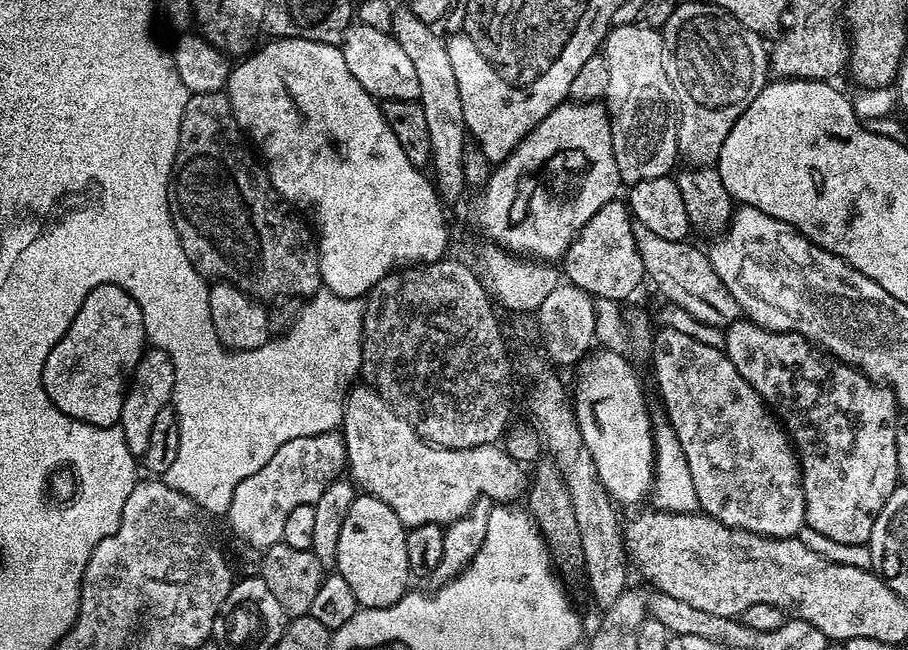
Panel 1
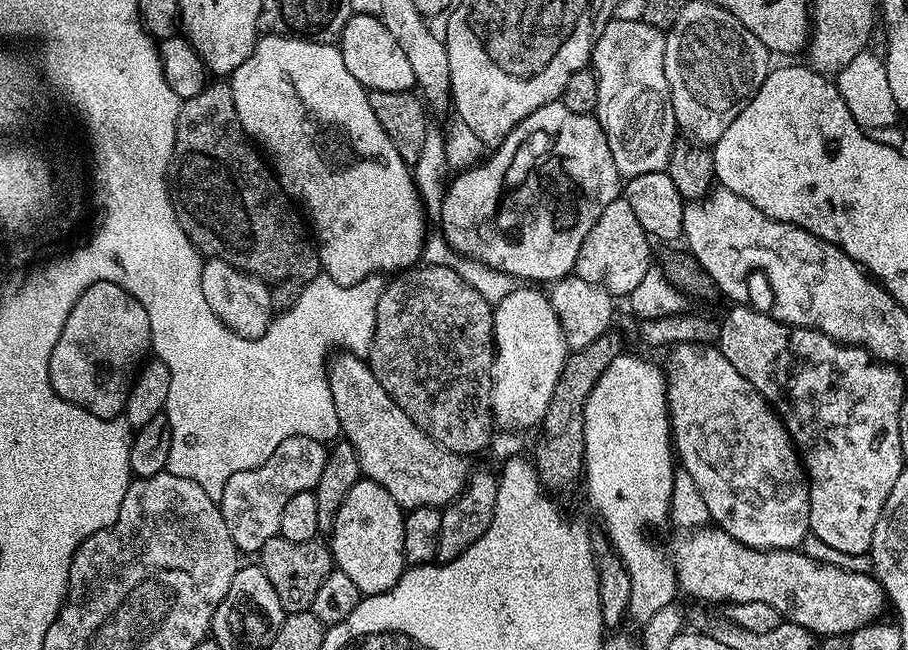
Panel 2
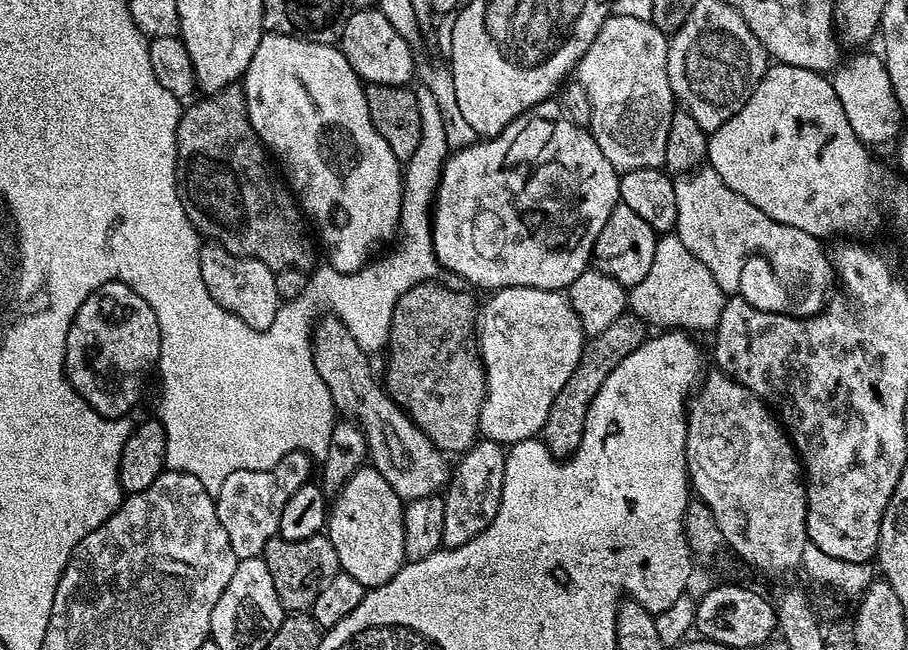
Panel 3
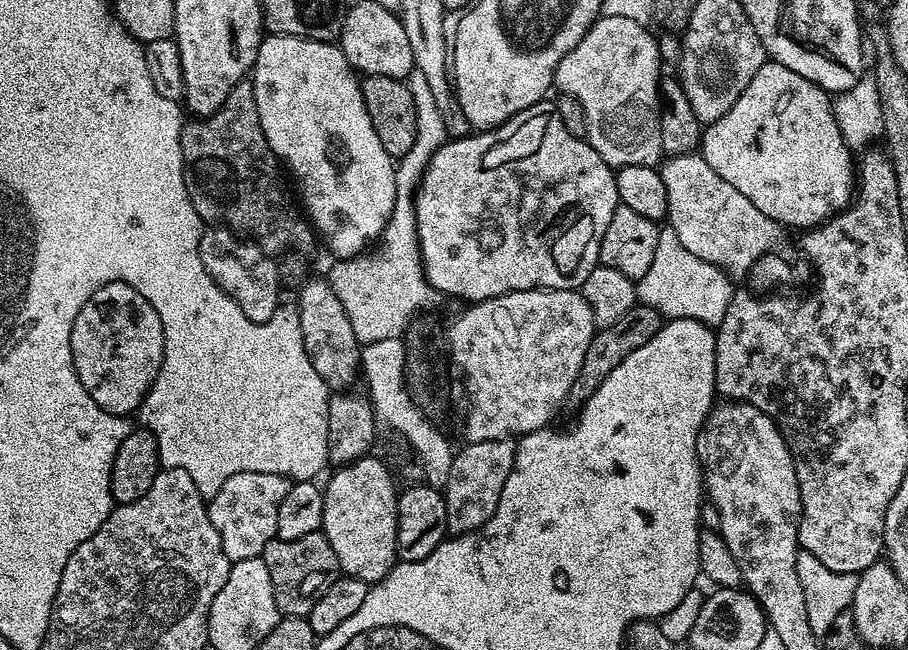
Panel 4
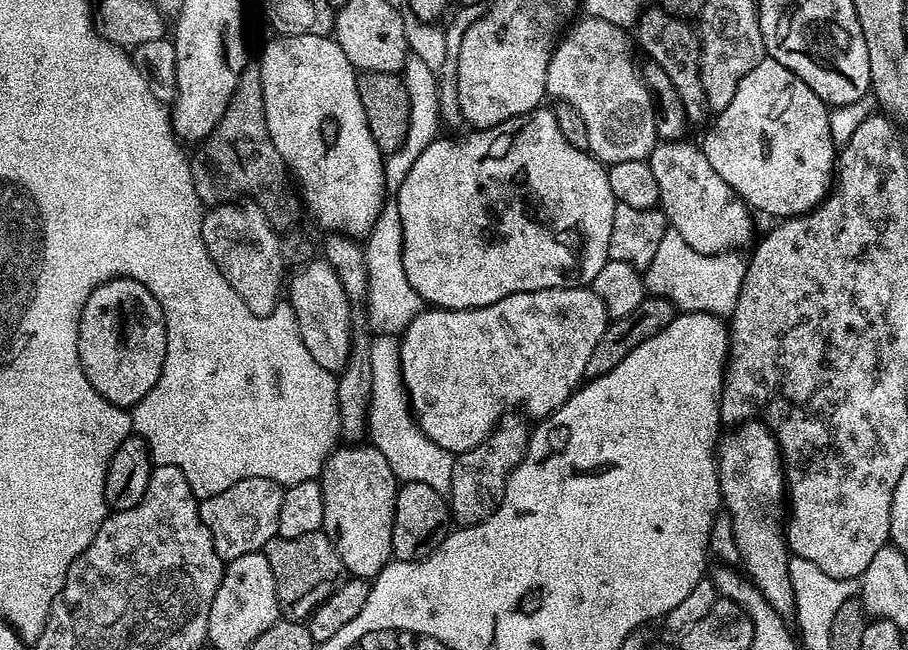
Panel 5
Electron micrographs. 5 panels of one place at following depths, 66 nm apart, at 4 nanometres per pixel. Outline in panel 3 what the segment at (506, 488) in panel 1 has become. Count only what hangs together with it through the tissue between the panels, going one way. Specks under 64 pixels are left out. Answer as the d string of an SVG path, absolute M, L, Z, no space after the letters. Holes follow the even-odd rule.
M324 314L317 319L312 329L312 357L322 382L326 382L326 390L330 390L330 398L337 413L343 414L349 420L355 420L366 434L368 460L371 467L376 468L378 474L386 478L386 482L390 482L390 490L394 490L394 494L398 494L405 502L437 495L450 479L450 464L444 461L447 460L445 453L437 449L430 437L392 400L385 385L380 380L376 381L376 376L368 365L369 353L358 346L354 334L350 334L347 326L336 316Z

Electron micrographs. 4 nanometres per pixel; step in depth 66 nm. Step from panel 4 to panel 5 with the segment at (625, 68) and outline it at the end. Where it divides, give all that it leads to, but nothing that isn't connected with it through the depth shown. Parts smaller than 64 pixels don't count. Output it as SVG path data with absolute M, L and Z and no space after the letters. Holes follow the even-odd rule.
M593 16L583 19L577 19L561 35L556 47L553 48L546 70L545 93L551 99L553 96L553 101L574 106L574 110L582 114L582 122L586 122L588 135L587 151L591 152L601 164L607 166L614 162L647 160L658 143L658 137L654 126L652 96L644 84L641 69L638 64L636 68L636 60L632 57L633 41L625 29L610 22L602 22Z

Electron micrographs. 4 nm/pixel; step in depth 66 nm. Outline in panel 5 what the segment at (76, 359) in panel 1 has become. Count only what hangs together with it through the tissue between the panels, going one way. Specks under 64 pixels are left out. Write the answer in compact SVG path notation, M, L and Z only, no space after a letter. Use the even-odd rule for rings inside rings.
M121 278L99 284L90 298L86 298L86 306L80 315L76 353L80 355L90 386L94 386L94 390L102 394L106 402L125 410L135 408L139 400L150 394L162 374L162 362L166 358L166 322L162 306L154 294L142 286L142 282Z

